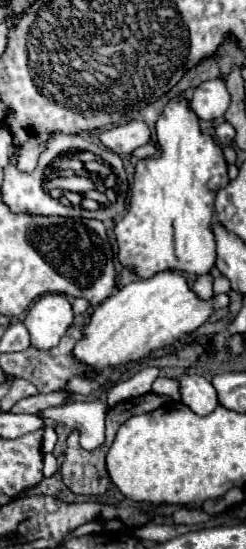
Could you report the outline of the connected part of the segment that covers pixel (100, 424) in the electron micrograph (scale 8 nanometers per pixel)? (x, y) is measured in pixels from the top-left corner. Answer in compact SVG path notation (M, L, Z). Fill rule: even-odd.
M67 402L63 406L47 408L41 414L81 432L81 446L85 450L99 448L105 442L105 412L107 404L95 402Z

